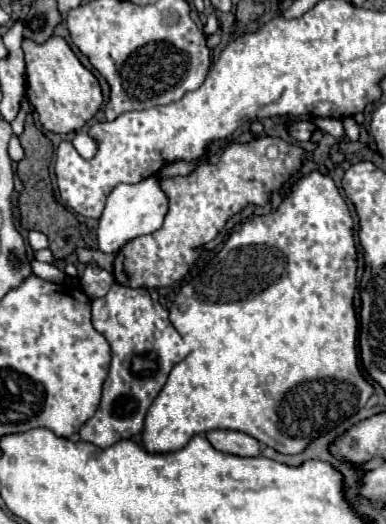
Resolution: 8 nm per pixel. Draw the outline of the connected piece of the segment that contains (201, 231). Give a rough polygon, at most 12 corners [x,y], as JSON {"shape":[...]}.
{"shape":[[276,137],[162,179],[164,225],[114,259],[124,287],[178,283],[226,221],[300,169]]}

